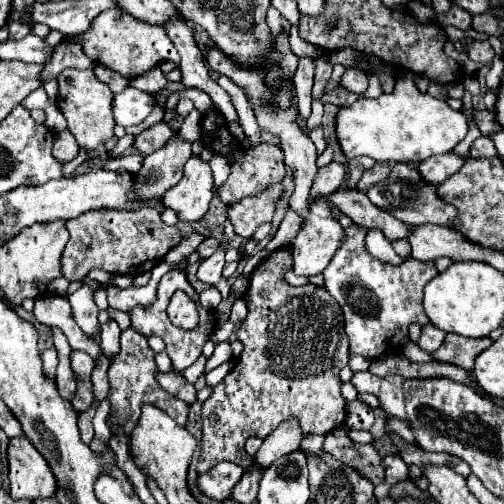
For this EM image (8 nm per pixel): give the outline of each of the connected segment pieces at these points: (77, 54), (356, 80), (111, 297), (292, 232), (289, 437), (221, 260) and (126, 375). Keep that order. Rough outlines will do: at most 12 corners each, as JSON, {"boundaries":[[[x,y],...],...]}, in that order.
{"boundaries":[[[67,36],[45,64],[43,78],[59,76],[67,66],[93,68],[79,48],[77,36]],[[347,68],[341,86],[363,96],[369,86],[367,74]],[[157,264],[147,286],[107,286],[111,308],[129,312],[137,304],[151,304],[163,274],[171,264]],[[293,210],[285,212],[279,230],[267,244],[269,252],[285,248],[303,228]],[[287,420],[263,440],[253,466],[269,468],[297,450],[303,436],[297,420]],[[222,244],[197,268],[197,280],[215,286],[225,265]],[[121,332],[109,366],[109,424],[135,428],[153,404],[185,426],[189,404],[165,392],[147,338]]]}

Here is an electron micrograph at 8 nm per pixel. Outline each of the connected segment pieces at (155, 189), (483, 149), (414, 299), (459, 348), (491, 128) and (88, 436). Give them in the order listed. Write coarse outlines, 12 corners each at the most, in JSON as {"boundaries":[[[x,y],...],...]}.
{"boundaries":[[[165,112],[175,130],[165,148],[145,156],[133,174],[139,202],[159,200],[181,176],[191,144],[179,138],[183,118]],[[479,136],[471,148],[471,158],[497,156],[493,142]],[[345,228],[323,278],[351,352],[399,352],[433,262],[385,264]],[[447,334],[431,358],[473,370],[489,338]],[[475,110],[473,118],[481,134],[501,128],[491,110]],[[97,406],[79,412],[79,432],[85,444],[95,436],[91,418]]]}

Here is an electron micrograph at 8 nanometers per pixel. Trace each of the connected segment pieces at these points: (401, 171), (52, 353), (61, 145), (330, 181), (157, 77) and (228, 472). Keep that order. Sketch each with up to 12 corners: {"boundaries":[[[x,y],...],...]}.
{"boundaries":[[[395,164],[367,188],[377,208],[413,226],[457,216],[417,168]],[[57,350],[41,352],[47,376],[55,380]],[[69,130],[57,134],[53,156],[71,162],[79,154],[79,144]],[[337,162],[317,170],[309,200],[337,192],[345,168]],[[159,66],[130,81],[143,92],[157,94],[167,80]],[[221,462],[199,474],[197,488],[227,500],[241,480],[241,466]]]}

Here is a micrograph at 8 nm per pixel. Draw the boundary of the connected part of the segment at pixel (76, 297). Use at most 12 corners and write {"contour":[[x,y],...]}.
{"contour":[[81,286],[69,296],[73,318],[89,338],[101,332],[93,290]]}

